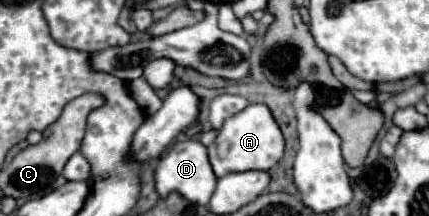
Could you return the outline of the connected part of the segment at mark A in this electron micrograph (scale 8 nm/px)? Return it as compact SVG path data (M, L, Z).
M249 104L243 112L225 120L223 128L219 130L219 136L207 150L213 172L217 178L221 178L229 172L271 170L283 158L285 140L271 110L265 104Z

